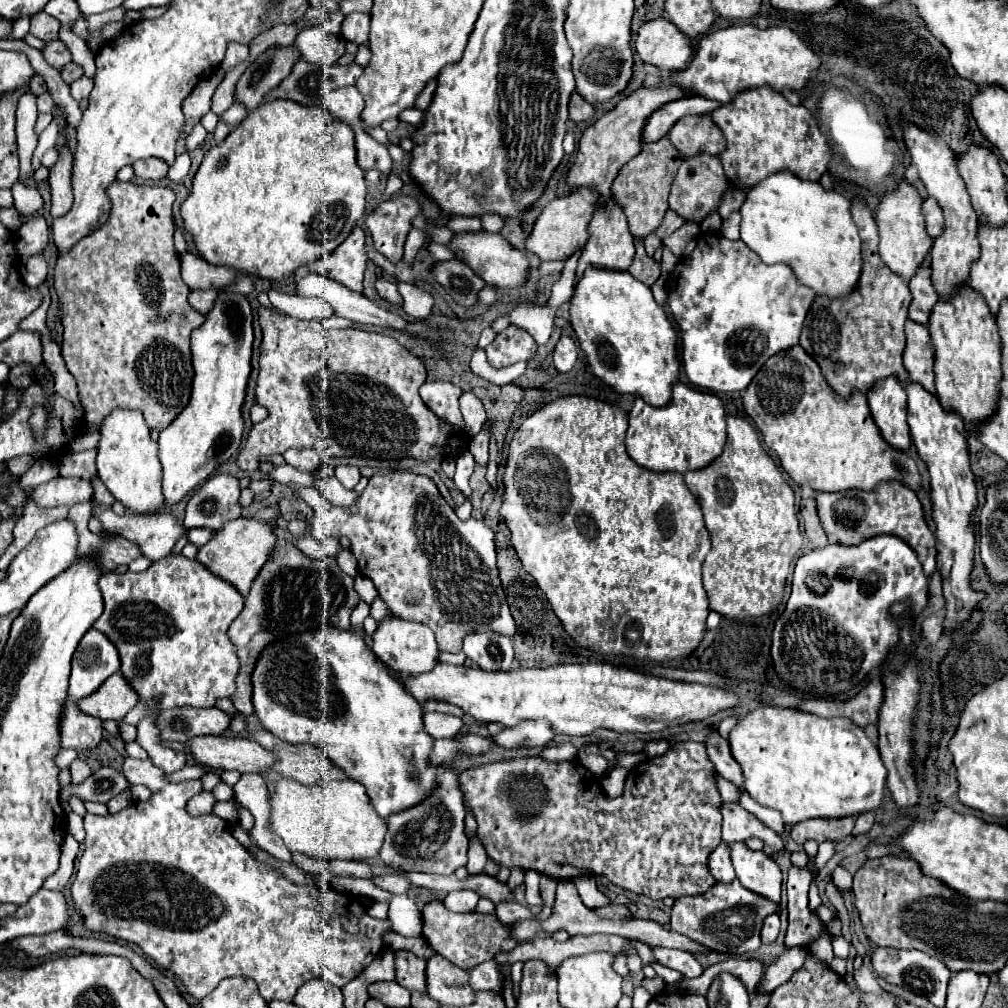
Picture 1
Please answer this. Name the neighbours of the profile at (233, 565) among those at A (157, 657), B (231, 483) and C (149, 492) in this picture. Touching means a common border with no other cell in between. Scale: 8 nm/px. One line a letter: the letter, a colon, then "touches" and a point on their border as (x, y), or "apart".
A: touches (220, 576)
B: touches (226, 523)
C: apart

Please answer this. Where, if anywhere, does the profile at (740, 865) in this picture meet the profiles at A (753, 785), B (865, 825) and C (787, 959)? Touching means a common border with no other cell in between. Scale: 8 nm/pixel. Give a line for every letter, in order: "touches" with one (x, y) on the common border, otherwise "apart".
A: apart
B: apart
C: apart

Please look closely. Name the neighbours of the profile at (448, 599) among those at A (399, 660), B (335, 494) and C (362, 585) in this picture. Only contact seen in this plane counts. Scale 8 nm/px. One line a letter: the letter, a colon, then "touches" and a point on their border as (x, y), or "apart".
A: touches (420, 622)
B: touches (332, 503)
C: touches (371, 581)

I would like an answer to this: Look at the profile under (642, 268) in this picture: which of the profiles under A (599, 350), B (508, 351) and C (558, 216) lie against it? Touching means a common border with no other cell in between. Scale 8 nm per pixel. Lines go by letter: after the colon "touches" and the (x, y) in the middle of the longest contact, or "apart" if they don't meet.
A: touches (638, 278)
B: apart
C: apart

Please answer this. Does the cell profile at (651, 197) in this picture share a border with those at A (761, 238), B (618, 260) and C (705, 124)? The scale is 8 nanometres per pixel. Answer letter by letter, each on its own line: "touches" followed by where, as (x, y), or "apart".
A: apart
B: touches (625, 215)
C: touches (675, 146)

